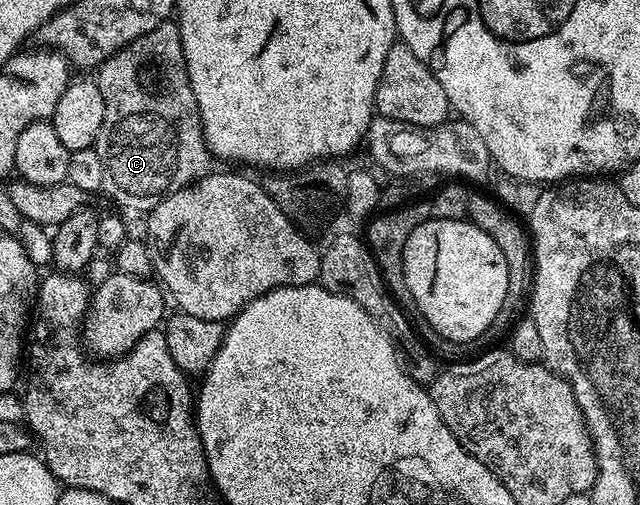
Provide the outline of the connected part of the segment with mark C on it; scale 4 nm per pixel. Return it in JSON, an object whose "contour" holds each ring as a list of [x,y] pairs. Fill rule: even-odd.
{"contour":[[[169,21],[158,25],[158,29],[150,29],[150,33],[111,55],[100,64],[94,81],[98,89],[102,89],[102,101],[106,101],[106,117],[102,117],[102,129],[94,144],[98,157],[102,157],[102,191],[118,206],[147,213],[170,197],[170,193],[178,193],[213,170],[214,156],[206,145],[198,101],[194,101],[194,89],[190,89],[190,77],[186,73],[179,23]],[[140,67],[157,67],[164,84],[157,91],[143,87],[140,84]]]}

